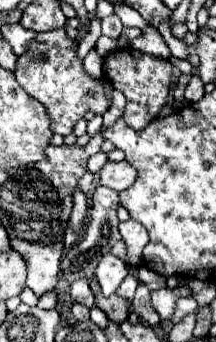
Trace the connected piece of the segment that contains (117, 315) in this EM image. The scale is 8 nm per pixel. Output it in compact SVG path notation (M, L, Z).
M90 279L90 289L94 291L96 307L100 307L110 321L114 321L114 323L126 321L128 311L130 311L130 301L128 301L128 299L122 299L122 297L118 297L118 295L104 297L102 291L100 291L100 287L98 287L98 281L96 281L96 279Z

